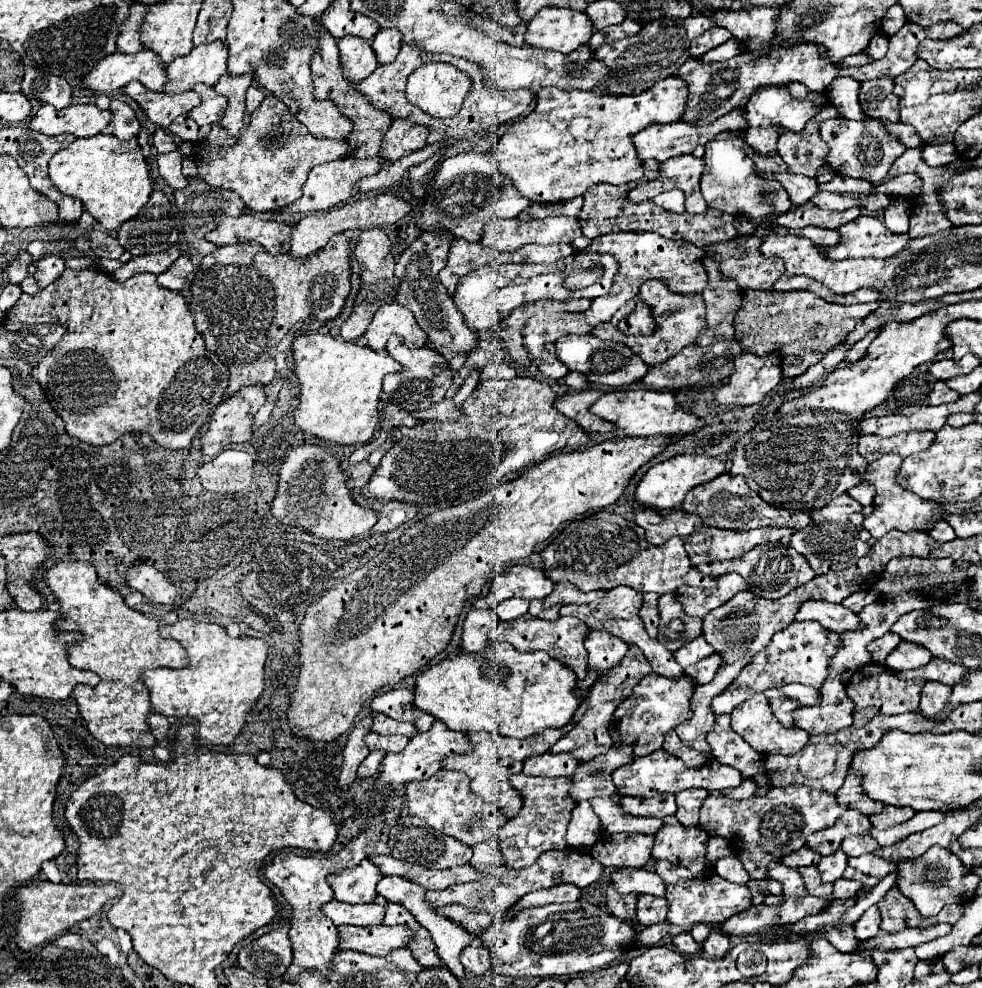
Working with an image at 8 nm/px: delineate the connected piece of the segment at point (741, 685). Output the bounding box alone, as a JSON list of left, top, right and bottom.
[711,621,841,715]

